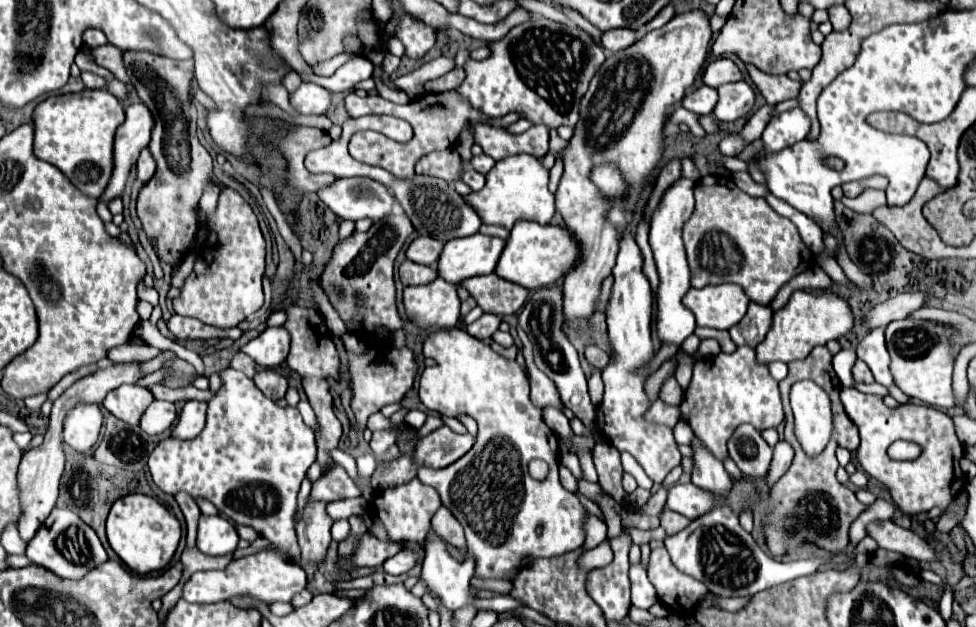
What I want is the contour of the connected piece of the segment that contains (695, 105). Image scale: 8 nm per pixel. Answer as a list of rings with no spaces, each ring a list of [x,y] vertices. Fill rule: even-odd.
[[[700,86],[694,94],[682,100],[682,106],[696,112],[696,114],[712,114],[714,106],[718,104],[718,92],[710,86]]]

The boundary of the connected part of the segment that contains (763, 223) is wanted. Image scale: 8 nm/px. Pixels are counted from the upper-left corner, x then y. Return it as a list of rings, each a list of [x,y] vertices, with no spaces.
[[[704,176],[694,196],[694,214],[682,228],[694,288],[732,282],[740,284],[756,304],[768,306],[784,284],[806,270],[806,244],[796,224],[776,214],[764,198],[744,194],[730,176]]]

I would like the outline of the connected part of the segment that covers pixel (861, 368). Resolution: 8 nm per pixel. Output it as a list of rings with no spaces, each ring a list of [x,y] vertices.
[[[856,360],[854,368],[852,368],[852,374],[854,374],[854,380],[856,382],[864,382],[864,384],[874,384],[874,376],[870,372],[870,368],[862,362],[862,360]]]

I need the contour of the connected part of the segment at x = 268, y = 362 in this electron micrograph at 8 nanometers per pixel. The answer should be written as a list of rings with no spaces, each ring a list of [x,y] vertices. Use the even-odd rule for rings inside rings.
[[[282,326],[266,328],[258,338],[250,340],[240,348],[240,352],[248,354],[256,364],[264,368],[276,368],[282,364],[290,350],[290,334]]]

